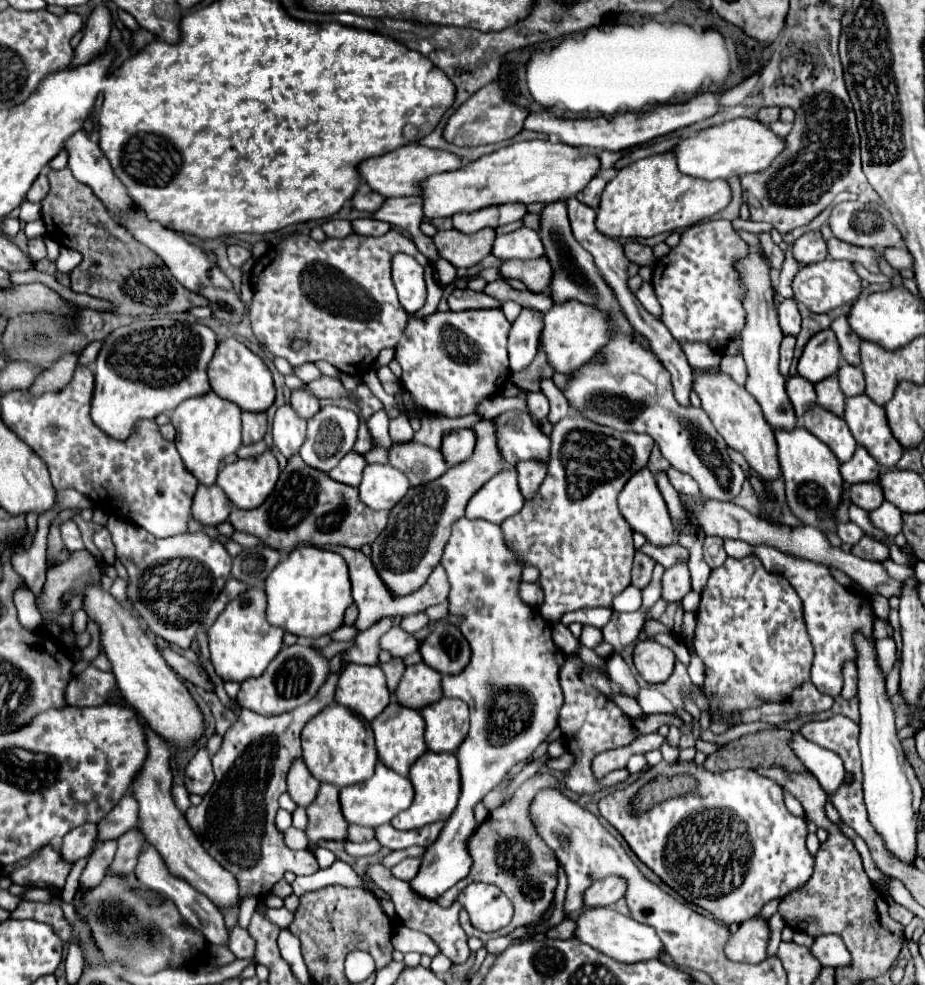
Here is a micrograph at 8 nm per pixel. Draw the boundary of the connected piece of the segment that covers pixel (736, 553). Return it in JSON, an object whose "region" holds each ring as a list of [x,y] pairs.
{"region":[[[724,540],[724,549],[732,558],[744,558],[744,556],[754,554],[754,548],[741,540]]]}

